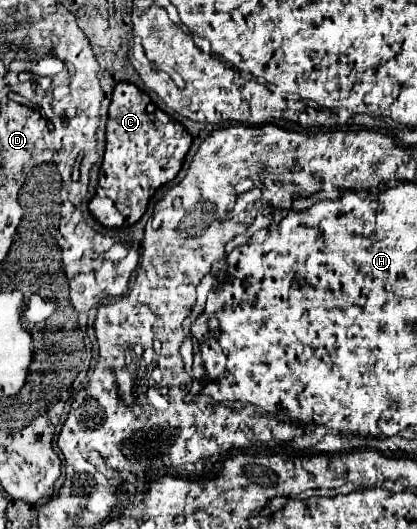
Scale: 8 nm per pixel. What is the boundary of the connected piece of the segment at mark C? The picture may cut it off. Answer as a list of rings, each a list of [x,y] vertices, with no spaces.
[[[117,82],[109,106],[105,132],[107,146],[101,162],[97,194],[89,202],[91,214],[103,226],[123,228],[135,224],[145,214],[151,196],[179,174],[183,158],[191,148],[191,134],[179,122],[171,126],[171,118],[149,106],[151,98],[143,90],[129,82]]]

